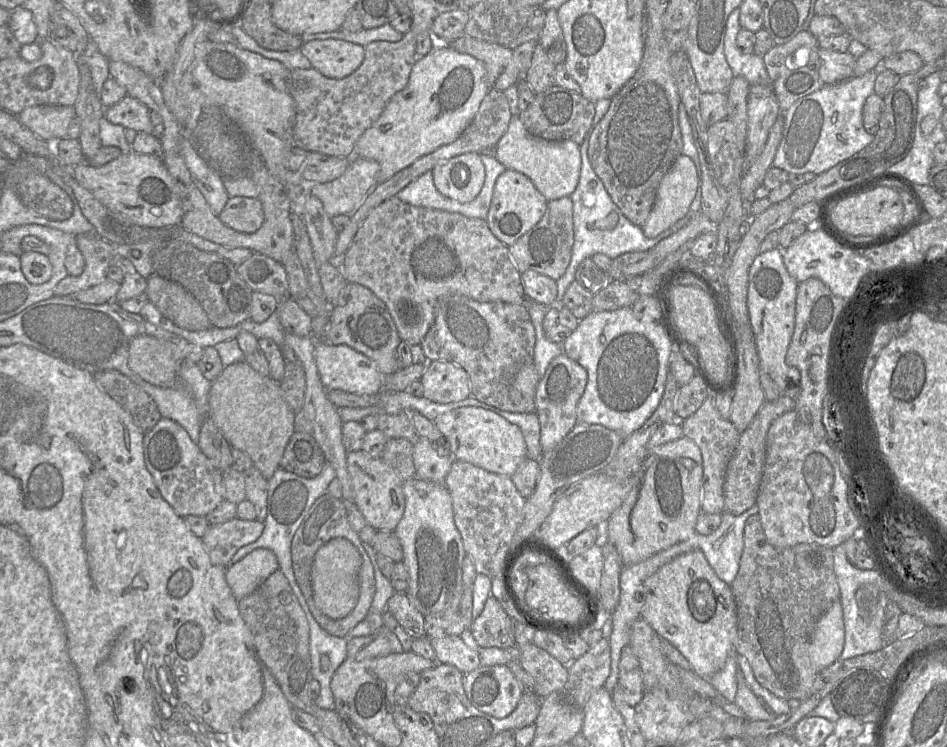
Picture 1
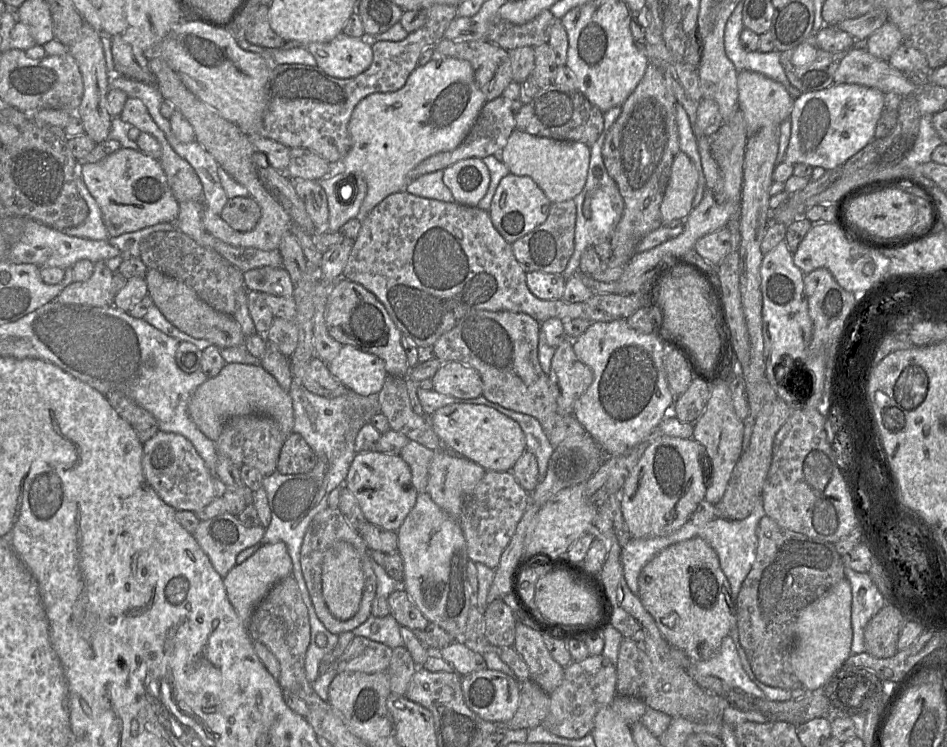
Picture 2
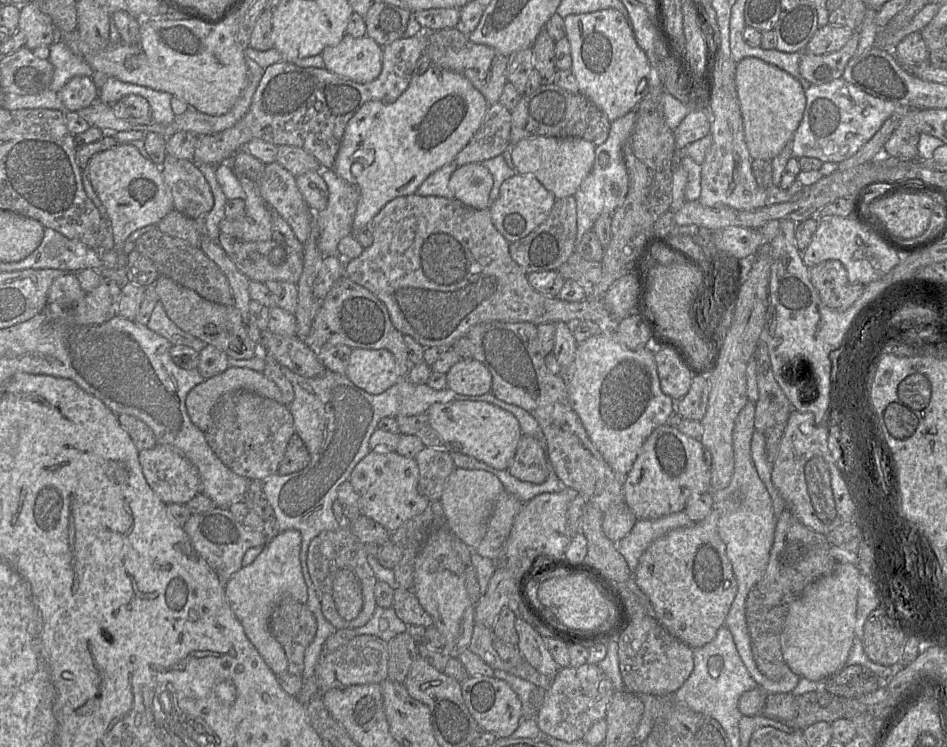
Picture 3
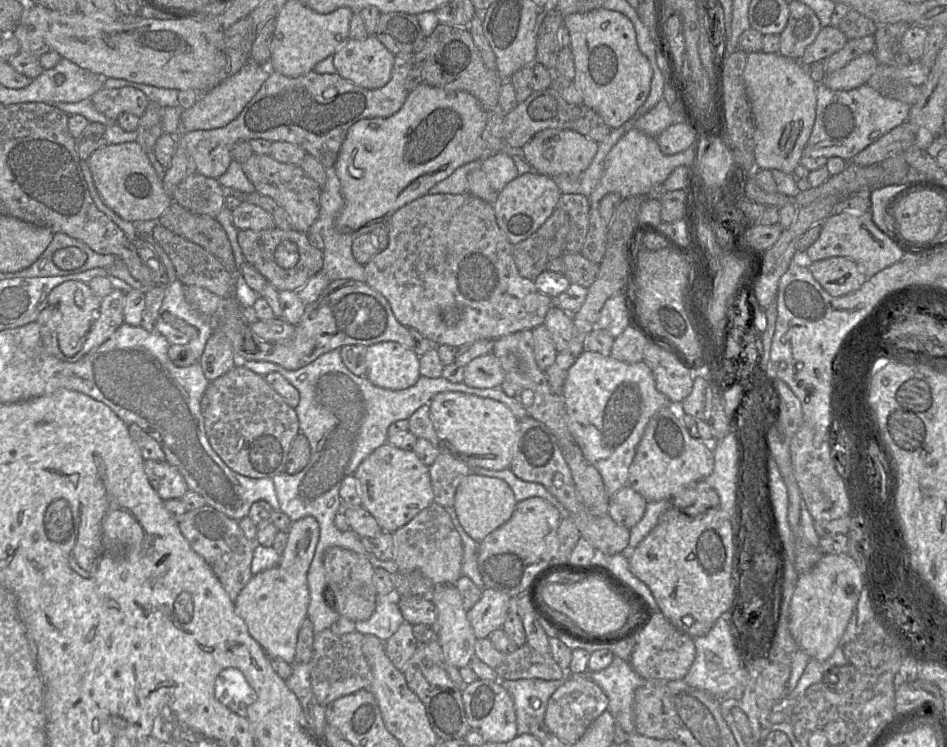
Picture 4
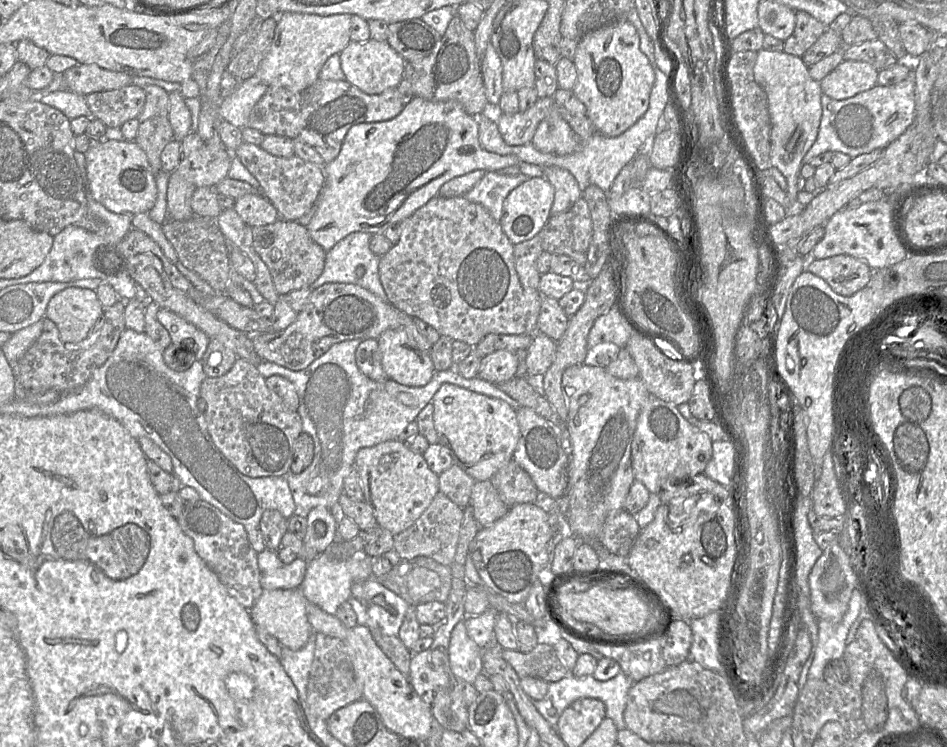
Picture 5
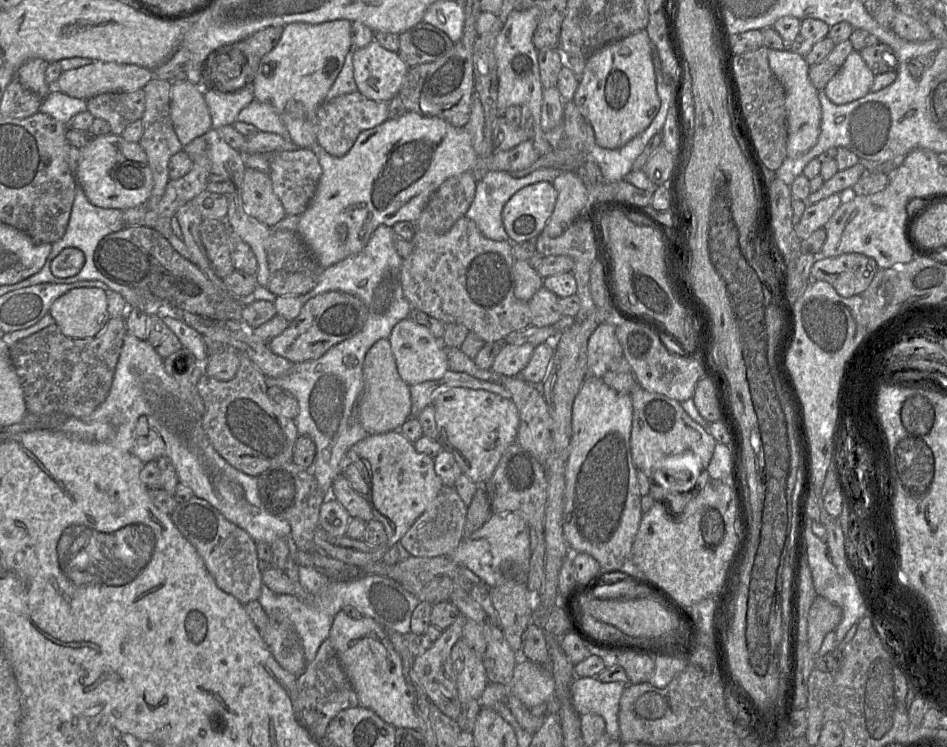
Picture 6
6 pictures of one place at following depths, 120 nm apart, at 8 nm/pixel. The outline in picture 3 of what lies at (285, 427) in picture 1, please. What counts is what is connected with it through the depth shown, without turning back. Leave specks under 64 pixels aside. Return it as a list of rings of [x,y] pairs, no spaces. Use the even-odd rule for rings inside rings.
[[[229,367],[224,372],[196,385],[187,394],[185,405],[190,420],[202,432],[207,432],[212,423],[212,410],[220,397],[226,393],[239,390],[250,391],[278,403],[285,404],[281,390],[264,373],[245,367]]]

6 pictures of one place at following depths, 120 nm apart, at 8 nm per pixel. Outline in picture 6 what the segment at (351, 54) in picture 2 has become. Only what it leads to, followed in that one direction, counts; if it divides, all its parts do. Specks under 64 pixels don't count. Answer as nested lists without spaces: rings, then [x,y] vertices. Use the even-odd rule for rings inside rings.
[[[376,40],[363,48],[354,49],[353,75],[357,91],[370,100],[388,104],[398,94],[408,69],[398,53],[385,49]]]

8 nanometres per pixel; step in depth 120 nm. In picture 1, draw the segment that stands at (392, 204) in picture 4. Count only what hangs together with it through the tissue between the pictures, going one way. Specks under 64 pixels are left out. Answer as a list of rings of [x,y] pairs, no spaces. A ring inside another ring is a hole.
[[[437,41],[437,46],[415,62],[406,87],[390,98],[379,118],[359,137],[352,157],[376,161],[380,165],[378,183],[382,183],[418,158],[455,141],[474,118],[489,89],[481,61]]]

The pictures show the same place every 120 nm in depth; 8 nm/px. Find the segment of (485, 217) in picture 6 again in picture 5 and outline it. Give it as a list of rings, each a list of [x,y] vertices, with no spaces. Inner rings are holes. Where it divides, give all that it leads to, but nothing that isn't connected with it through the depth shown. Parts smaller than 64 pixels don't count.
[[[486,172],[483,178],[464,196],[469,201],[482,205],[496,221],[500,221],[505,198],[514,188],[528,179],[530,177],[521,172],[517,175]]]

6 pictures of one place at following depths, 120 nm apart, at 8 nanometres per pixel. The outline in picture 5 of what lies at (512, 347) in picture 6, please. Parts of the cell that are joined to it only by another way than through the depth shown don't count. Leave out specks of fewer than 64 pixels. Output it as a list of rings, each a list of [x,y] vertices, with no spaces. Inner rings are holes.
[[[498,350],[481,359],[477,376],[492,384],[506,382],[517,375],[519,354]]]

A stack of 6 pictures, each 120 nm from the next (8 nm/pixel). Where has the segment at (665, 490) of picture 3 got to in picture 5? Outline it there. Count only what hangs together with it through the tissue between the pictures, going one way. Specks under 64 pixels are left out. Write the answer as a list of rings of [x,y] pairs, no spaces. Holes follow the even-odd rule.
[[[649,396],[639,413],[631,445],[634,478],[650,493],[658,494],[664,483],[685,481],[703,473],[712,457],[712,442],[680,414],[677,405]]]

